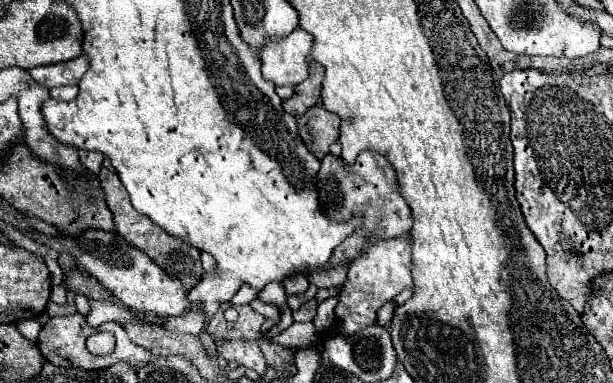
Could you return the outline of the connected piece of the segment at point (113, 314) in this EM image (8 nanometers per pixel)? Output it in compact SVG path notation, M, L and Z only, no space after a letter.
M89 297L89 305L91 305L91 311L87 315L87 323L91 327L99 327L99 325L109 323L109 321L119 323L119 325L129 323L129 321L139 321L131 311L123 311L121 305L113 303L113 301L107 301L107 299L99 301L99 299Z

